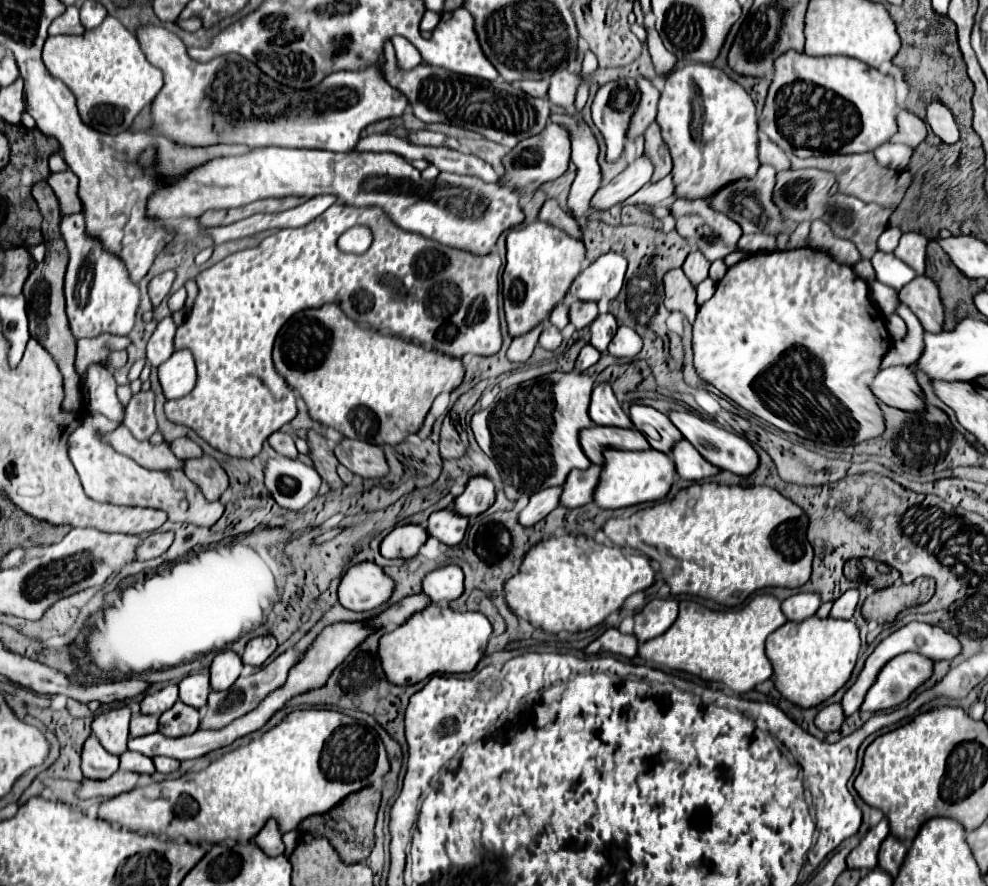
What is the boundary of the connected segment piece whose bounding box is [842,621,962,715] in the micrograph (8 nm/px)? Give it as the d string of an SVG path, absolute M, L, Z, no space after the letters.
M912 621L912 623L904 625L904 627L900 627L898 631L894 631L892 635L888 635L888 637L874 649L874 653L866 659L866 665L864 665L862 673L858 675L856 683L854 683L854 685L844 693L844 697L842 697L844 713L846 713L846 715L856 713L856 711L860 709L862 701L864 701L866 691L874 685L880 669L882 669L890 659L894 659L896 655L902 655L902 653L908 653L908 651L916 651L916 653L920 653L920 655L924 655L924 657L928 657L928 659L932 659L932 661L942 661L942 659L954 659L956 655L960 655L962 645L958 643L958 639L956 639L952 633L948 633L948 631L944 631L942 627L936 627L936 625Z

